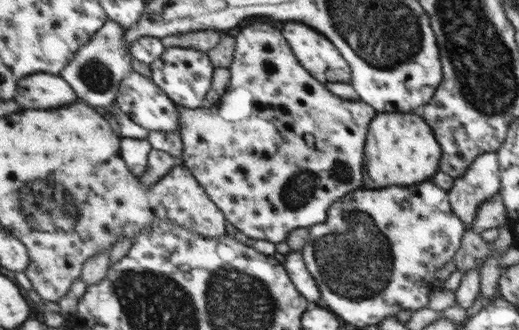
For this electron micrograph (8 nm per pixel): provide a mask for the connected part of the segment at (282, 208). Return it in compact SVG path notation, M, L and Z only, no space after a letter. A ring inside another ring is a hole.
M253 20L242 26L236 32L236 40L238 41L236 58L230 69L232 71L232 86L221 99L219 106L208 110L205 107L194 109L179 105L179 114L181 114L181 120L183 120L181 121L181 133L184 139L184 154L181 160L202 182L208 194L218 203L221 210L224 210L226 217L236 228L256 241L267 241L276 245L286 241L287 235L292 230L309 229L325 222L334 202L341 200L347 193L353 193L355 189L361 188L361 178L364 175L365 136L367 136L369 123L377 114L377 109L361 100L341 98L327 88L325 84L319 83L293 54L290 44L286 42L282 33L269 24L263 24L262 20ZM307 134L311 134L315 138L313 140L315 146L313 144L309 146L309 142L305 140Z

